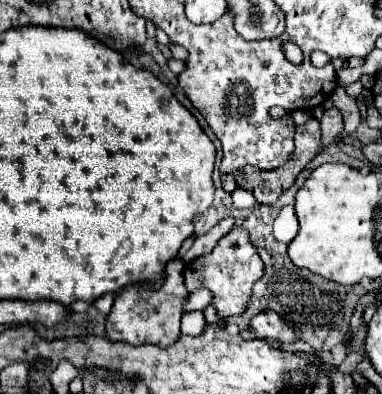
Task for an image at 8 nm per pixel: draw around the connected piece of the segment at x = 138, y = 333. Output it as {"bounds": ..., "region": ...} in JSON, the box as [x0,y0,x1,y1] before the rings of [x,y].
{"bounds":[106,260,188,346],"region":[[[170,260],[164,268],[164,284],[160,288],[134,284],[126,286],[114,296],[112,310],[106,318],[106,334],[110,340],[120,340],[128,344],[156,344],[170,346],[180,338],[180,304],[188,290],[184,286],[184,262]]]}

